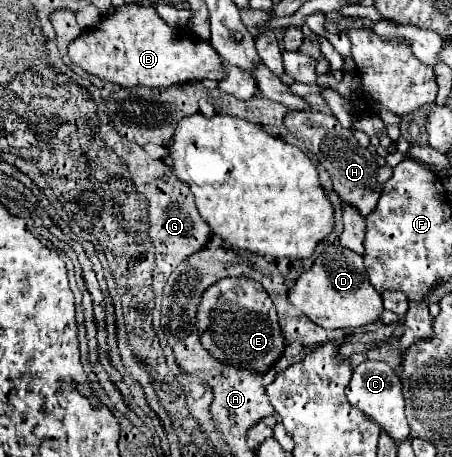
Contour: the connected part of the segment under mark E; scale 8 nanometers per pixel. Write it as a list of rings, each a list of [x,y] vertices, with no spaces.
[[[230,276],[212,284],[212,288],[202,296],[196,324],[204,348],[220,362],[228,362],[232,366],[266,370],[284,352],[276,308],[266,290],[246,276]]]

